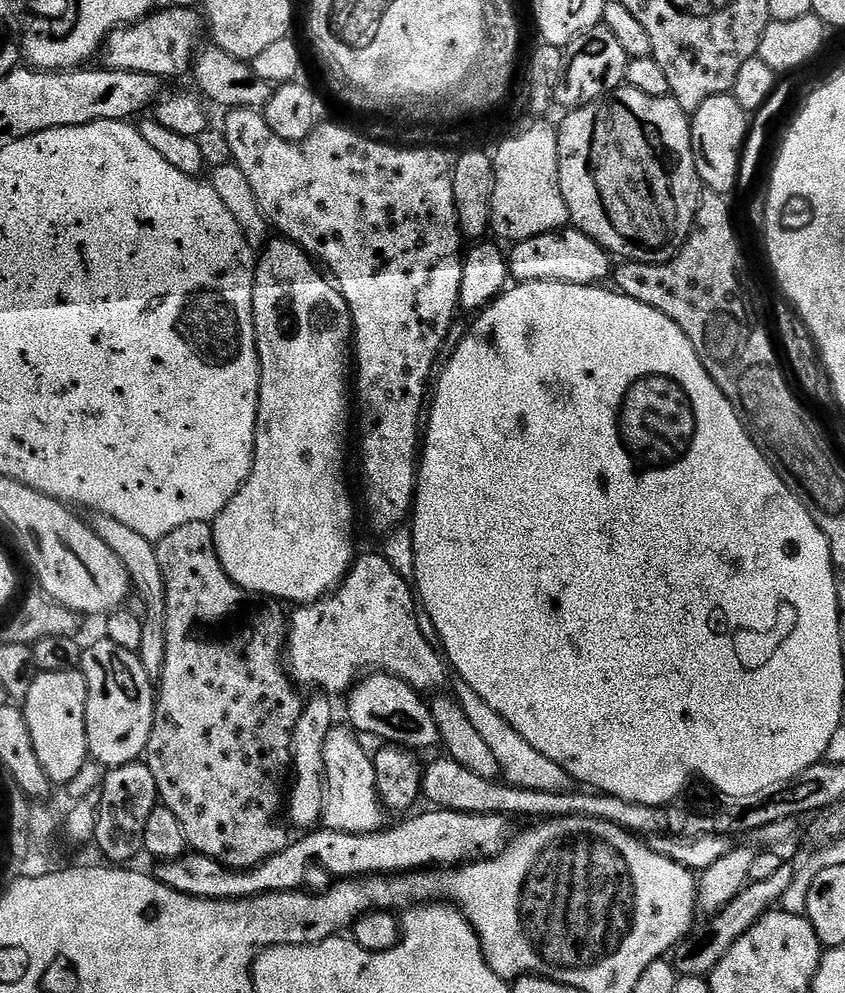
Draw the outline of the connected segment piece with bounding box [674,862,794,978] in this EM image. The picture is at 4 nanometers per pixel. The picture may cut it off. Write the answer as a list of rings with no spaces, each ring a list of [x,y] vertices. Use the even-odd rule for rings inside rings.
[[[782,862],[778,872],[762,880],[751,881],[741,892],[731,900],[722,911],[709,915],[704,925],[697,927],[687,938],[680,941],[674,952],[674,963],[677,972],[681,976],[707,977],[708,973],[722,962],[726,950],[754,926],[758,921],[771,911],[780,901],[788,888],[792,884],[794,866],[788,862]],[[700,928],[700,929],[699,929]]]

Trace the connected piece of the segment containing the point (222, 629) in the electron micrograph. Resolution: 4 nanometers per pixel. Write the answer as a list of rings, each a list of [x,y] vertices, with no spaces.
[[[186,522],[186,526],[178,526],[178,530],[170,530],[170,534],[166,534],[166,538],[162,538],[156,544],[156,553],[158,562],[162,566],[162,574],[166,578],[166,622],[164,623],[166,662],[158,678],[156,713],[150,730],[146,763],[150,766],[150,774],[154,774],[159,803],[165,808],[174,810],[174,818],[178,818],[184,837],[188,839],[188,848],[193,853],[209,856],[225,868],[237,870],[257,868],[259,864],[266,862],[283,848],[287,848],[290,843],[289,829],[282,819],[282,813],[286,808],[286,785],[290,780],[292,766],[292,735],[298,726],[298,718],[304,713],[305,706],[305,701],[300,700],[299,694],[296,693],[297,685],[282,663],[290,624],[286,619],[286,612],[284,616],[285,609],[279,603],[265,602],[257,598],[245,588],[238,587],[228,577],[216,553],[211,523]]]

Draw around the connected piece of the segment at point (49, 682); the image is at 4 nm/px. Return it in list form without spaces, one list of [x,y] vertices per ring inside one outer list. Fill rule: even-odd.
[[[77,670],[75,672],[67,672],[66,674],[46,674],[41,672],[34,678],[34,686],[30,686],[30,694],[26,694],[26,698],[22,702],[22,711],[26,718],[26,726],[30,730],[30,742],[34,742],[34,754],[38,756],[38,762],[42,764],[42,770],[51,778],[53,785],[67,786],[70,778],[74,778],[78,774],[78,770],[82,770],[84,764],[89,763],[88,755],[88,739],[86,738],[86,702],[88,701],[88,691],[86,690],[86,678],[84,673]]]

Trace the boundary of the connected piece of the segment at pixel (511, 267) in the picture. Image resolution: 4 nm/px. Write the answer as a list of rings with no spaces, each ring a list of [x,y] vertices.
[[[569,226],[558,232],[547,232],[534,238],[526,238],[511,245],[507,253],[508,270],[513,281],[521,284],[530,282],[562,282],[574,286],[596,286],[613,275],[614,260],[598,242],[584,232]]]

